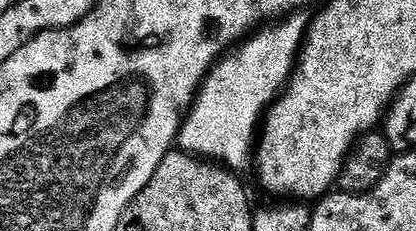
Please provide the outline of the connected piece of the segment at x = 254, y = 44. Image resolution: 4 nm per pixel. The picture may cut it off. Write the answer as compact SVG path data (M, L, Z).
M290 17L271 26L271 31L251 34L237 50L215 63L178 128L176 143L183 152L222 165L251 162L260 120L285 88L292 74L292 60L308 30L307 20L298 18L302 17Z

